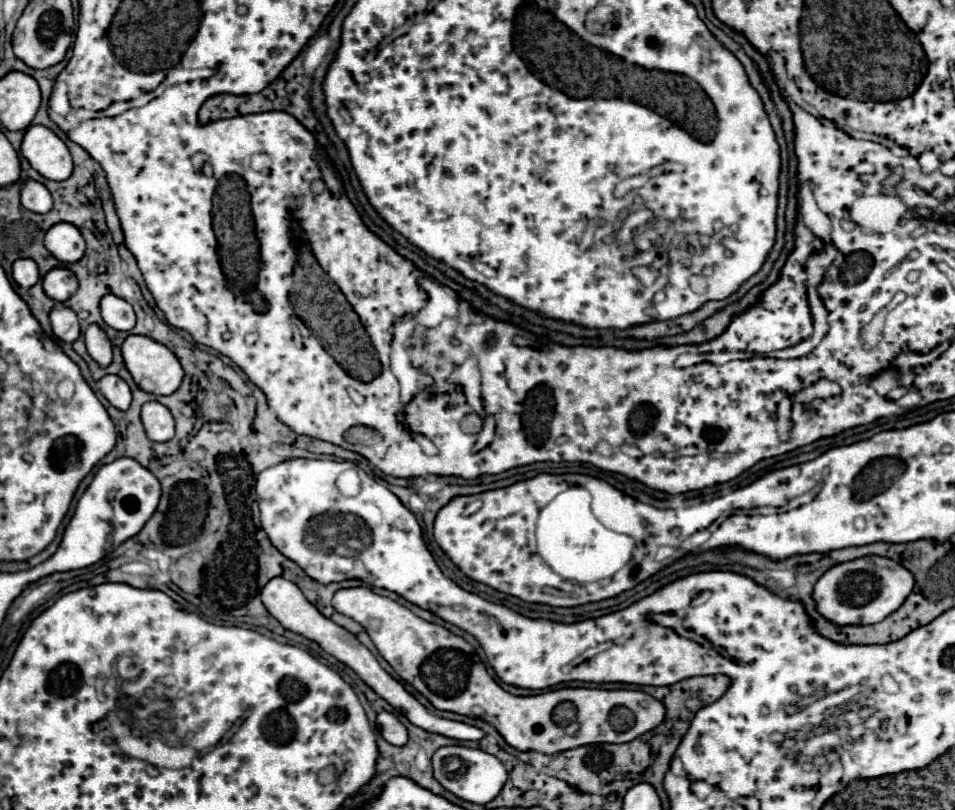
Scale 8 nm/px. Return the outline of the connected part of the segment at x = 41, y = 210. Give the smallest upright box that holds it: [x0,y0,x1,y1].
[22,180,52,214]

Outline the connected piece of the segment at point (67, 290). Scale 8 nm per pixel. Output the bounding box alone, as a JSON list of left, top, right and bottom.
[42,268,78,302]

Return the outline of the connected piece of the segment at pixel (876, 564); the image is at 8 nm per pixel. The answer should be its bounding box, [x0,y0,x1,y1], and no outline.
[814,556,914,626]

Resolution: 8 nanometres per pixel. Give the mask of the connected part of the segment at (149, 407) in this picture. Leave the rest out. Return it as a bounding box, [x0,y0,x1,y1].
[142,402,174,442]

